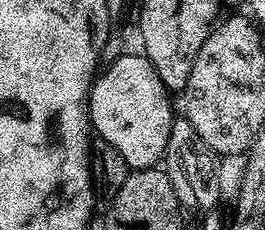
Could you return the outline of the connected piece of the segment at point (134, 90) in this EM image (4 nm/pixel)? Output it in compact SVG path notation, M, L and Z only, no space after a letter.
M142 52L123 54L111 66L104 65L91 84L89 117L94 133L103 138L121 156L125 156L131 170L149 170L164 157L169 144L173 121L172 95L165 88L161 76Z

